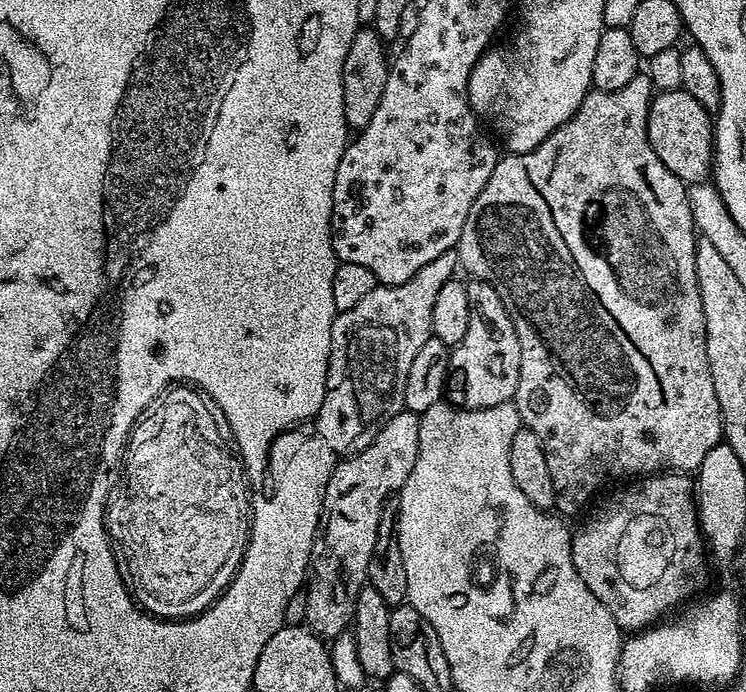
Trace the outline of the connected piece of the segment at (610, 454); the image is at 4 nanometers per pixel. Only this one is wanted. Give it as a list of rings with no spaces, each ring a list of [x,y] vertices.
[[[637,74],[622,86],[622,90],[613,92],[597,92],[590,90],[578,106],[578,110],[562,126],[558,126],[543,140],[532,152],[517,152],[515,154],[504,154],[499,157],[494,166],[494,174],[486,182],[482,194],[470,206],[470,214],[462,226],[460,242],[454,251],[461,261],[468,260],[468,276],[477,280],[485,280],[498,290],[498,298],[506,306],[506,314],[510,314],[510,322],[514,322],[514,330],[518,334],[518,346],[522,350],[522,366],[518,374],[518,390],[514,397],[514,403],[520,423],[523,427],[530,429],[542,442],[542,450],[546,454],[546,467],[550,469],[550,482],[554,482],[554,494],[556,495],[555,511],[561,517],[569,518],[575,512],[580,512],[584,508],[584,503],[603,486],[607,480],[620,480],[623,476],[628,478],[643,478],[661,472],[683,472],[685,474],[695,473],[702,466],[702,458],[714,450],[716,444],[721,443],[724,434],[724,423],[722,414],[718,406],[718,394],[714,394],[714,382],[710,378],[710,362],[706,358],[706,318],[704,317],[704,307],[702,306],[702,294],[698,290],[698,270],[694,266],[696,257],[696,242],[698,231],[694,218],[691,216],[690,202],[688,201],[688,189],[683,180],[679,180],[666,166],[662,166],[662,158],[654,154],[654,146],[650,146],[648,137],[648,105],[652,102],[654,89],[647,74]]]

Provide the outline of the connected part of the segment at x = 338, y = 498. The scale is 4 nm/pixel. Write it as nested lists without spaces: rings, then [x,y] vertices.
[[[407,410],[394,414],[376,431],[374,442],[354,456],[343,457],[333,468],[324,495],[324,511],[316,541],[312,544],[310,571],[306,576],[306,618],[304,624],[321,638],[349,631],[356,599],[366,587],[374,538],[382,506],[404,487],[418,458],[420,417]]]

